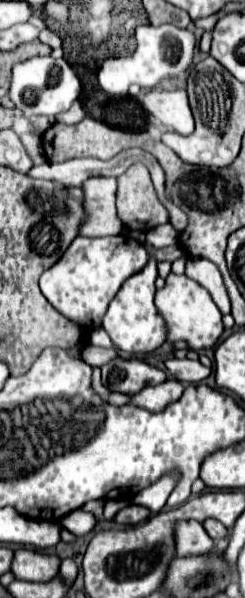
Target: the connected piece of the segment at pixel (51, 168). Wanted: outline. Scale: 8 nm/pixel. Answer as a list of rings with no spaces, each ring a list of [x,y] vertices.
[[[142,149],[122,151],[118,157],[112,157],[112,159],[108,159],[108,161],[102,161],[102,159],[70,159],[70,161],[66,161],[66,163],[50,163],[50,161],[44,161],[42,165],[36,165],[34,169],[30,169],[28,175],[34,177],[34,179],[58,181],[58,183],[68,185],[68,187],[82,187],[84,181],[88,181],[90,177],[118,177],[118,175],[120,175],[120,169],[128,169],[130,165],[134,165],[134,163],[138,163],[138,161],[148,167],[148,171],[150,171],[150,175],[152,175],[152,183],[154,183],[154,187],[156,187],[156,193],[158,193],[160,201],[166,205],[166,209],[170,211],[170,223],[174,225],[174,229],[176,229],[178,233],[182,233],[182,231],[188,227],[188,215],[186,215],[182,209],[178,209],[178,207],[172,203],[172,199],[166,195],[166,177],[164,177],[164,171],[162,171],[160,163],[158,163],[150,153],[146,153],[146,151],[142,151]]]

